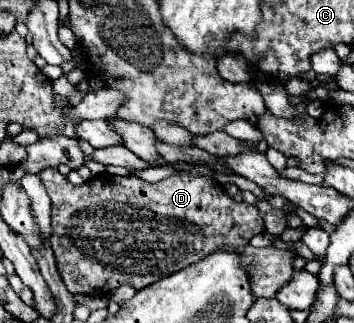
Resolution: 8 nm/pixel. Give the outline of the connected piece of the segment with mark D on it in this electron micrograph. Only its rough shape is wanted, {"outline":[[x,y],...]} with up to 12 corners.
{"outline":[[103,173],[51,197],[71,293],[145,289],[265,231],[217,181]]}

